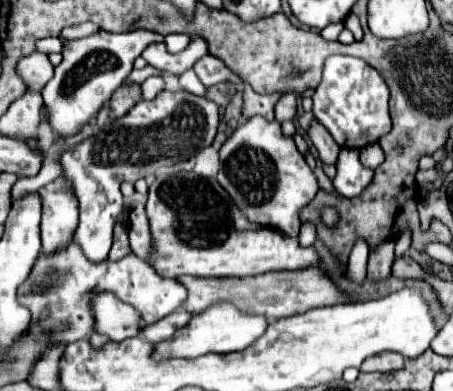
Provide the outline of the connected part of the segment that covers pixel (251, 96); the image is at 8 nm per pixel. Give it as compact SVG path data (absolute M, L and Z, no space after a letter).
M245 87L245 93L243 93L243 115L245 117L253 117L253 115L263 115L265 119L275 119L275 105L277 101L281 99L283 93L271 93L271 95L259 95L255 91L247 91Z

